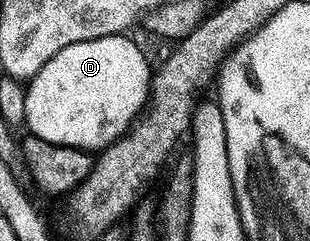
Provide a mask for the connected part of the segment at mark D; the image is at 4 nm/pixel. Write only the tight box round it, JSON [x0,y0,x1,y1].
[24,35,153,151]

